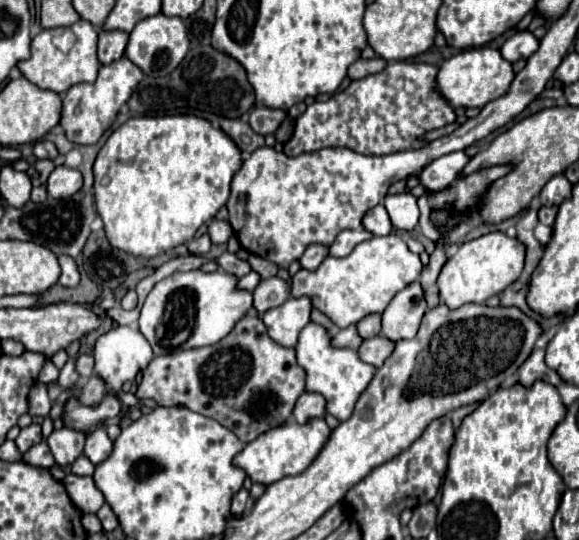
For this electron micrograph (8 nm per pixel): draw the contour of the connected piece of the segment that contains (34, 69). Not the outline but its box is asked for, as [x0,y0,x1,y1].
[17,21,101,93]

